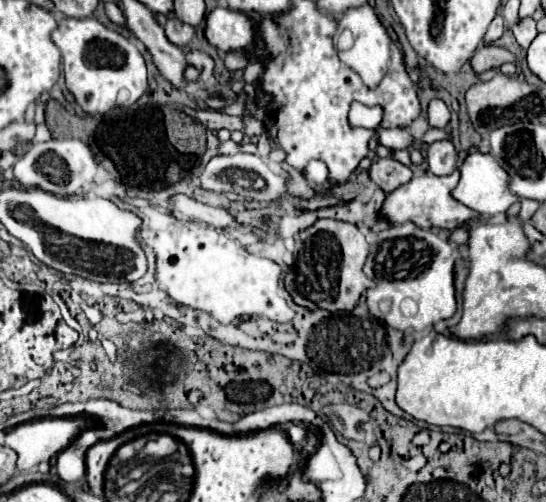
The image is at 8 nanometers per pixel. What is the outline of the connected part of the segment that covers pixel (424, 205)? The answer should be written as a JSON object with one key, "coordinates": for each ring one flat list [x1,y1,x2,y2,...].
{"coordinates":[[454,171,452,175,446,177,438,177,432,173,426,173,422,177,412,177,408,183,400,185,396,191,388,193,382,209,380,209,380,219,386,221,388,225,402,225,406,221,416,223,420,229,432,229,432,227,440,227,440,229,456,229,460,227,464,221,476,217,476,213,472,209,468,209,466,205,458,203,456,199,452,199,450,189,454,189,458,185,458,171]]}

